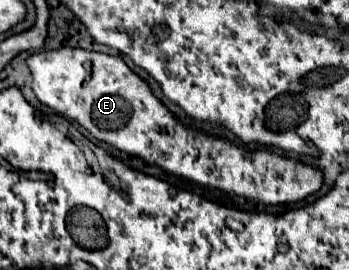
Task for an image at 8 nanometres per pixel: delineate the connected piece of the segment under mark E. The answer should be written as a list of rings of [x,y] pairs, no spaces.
[[[63,47],[33,53],[27,57],[27,65],[33,77],[31,89],[43,105],[85,127],[97,141],[141,157],[145,163],[175,177],[251,201],[277,205],[297,203],[321,189],[323,177],[317,169],[269,151],[243,151],[227,141],[187,129],[121,57]]]

